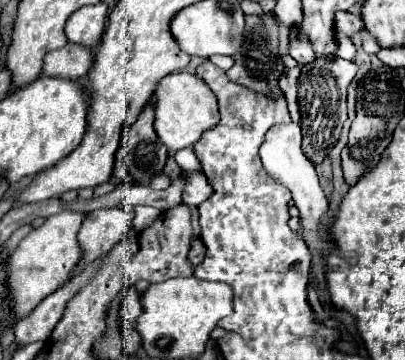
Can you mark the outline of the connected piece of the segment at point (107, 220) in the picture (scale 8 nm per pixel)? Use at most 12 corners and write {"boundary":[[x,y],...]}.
{"boundary":[[130,207],[88,213],[78,233],[86,261],[110,253],[130,229]]}

